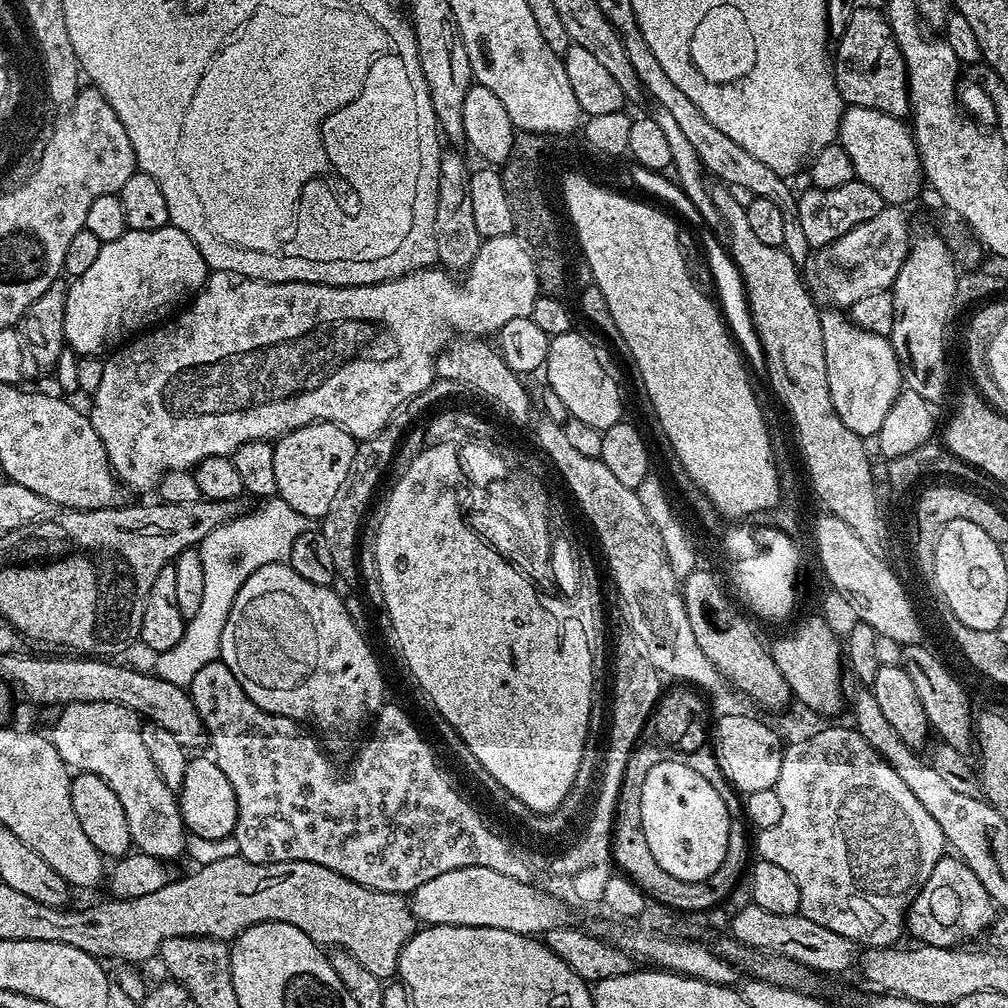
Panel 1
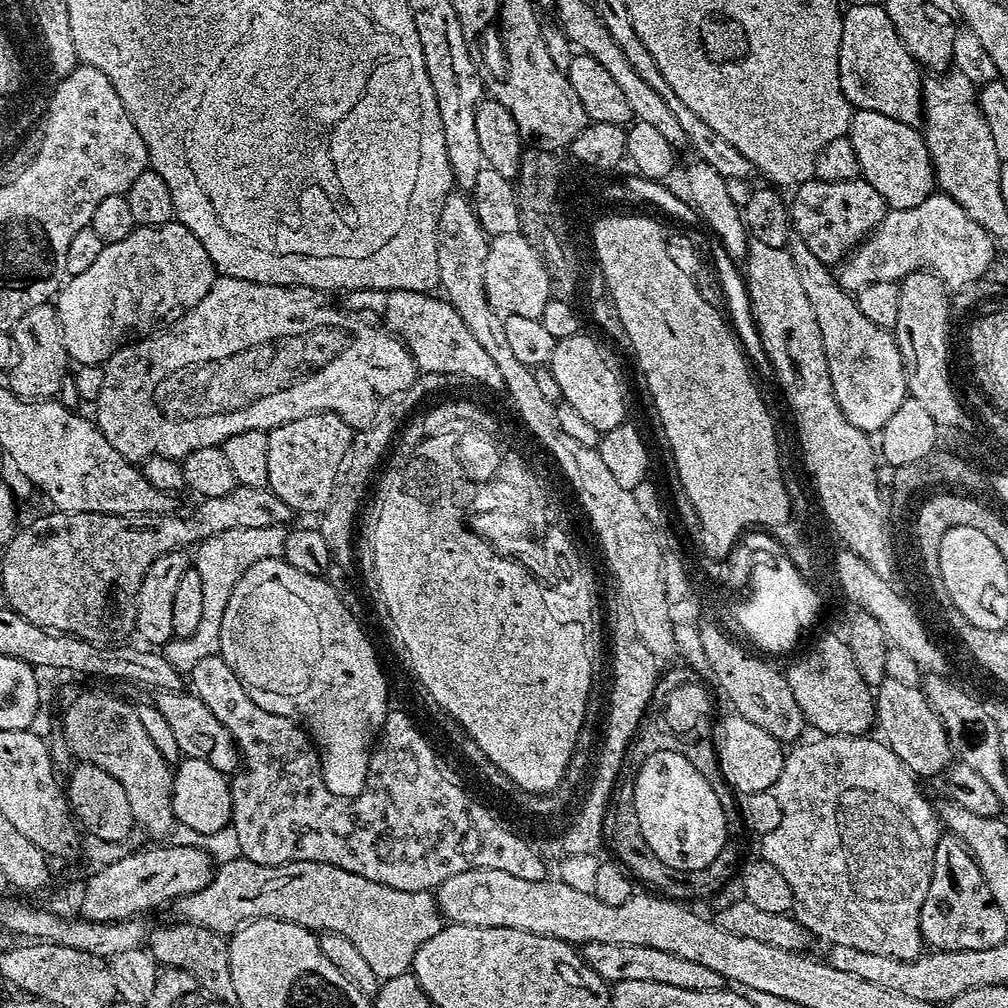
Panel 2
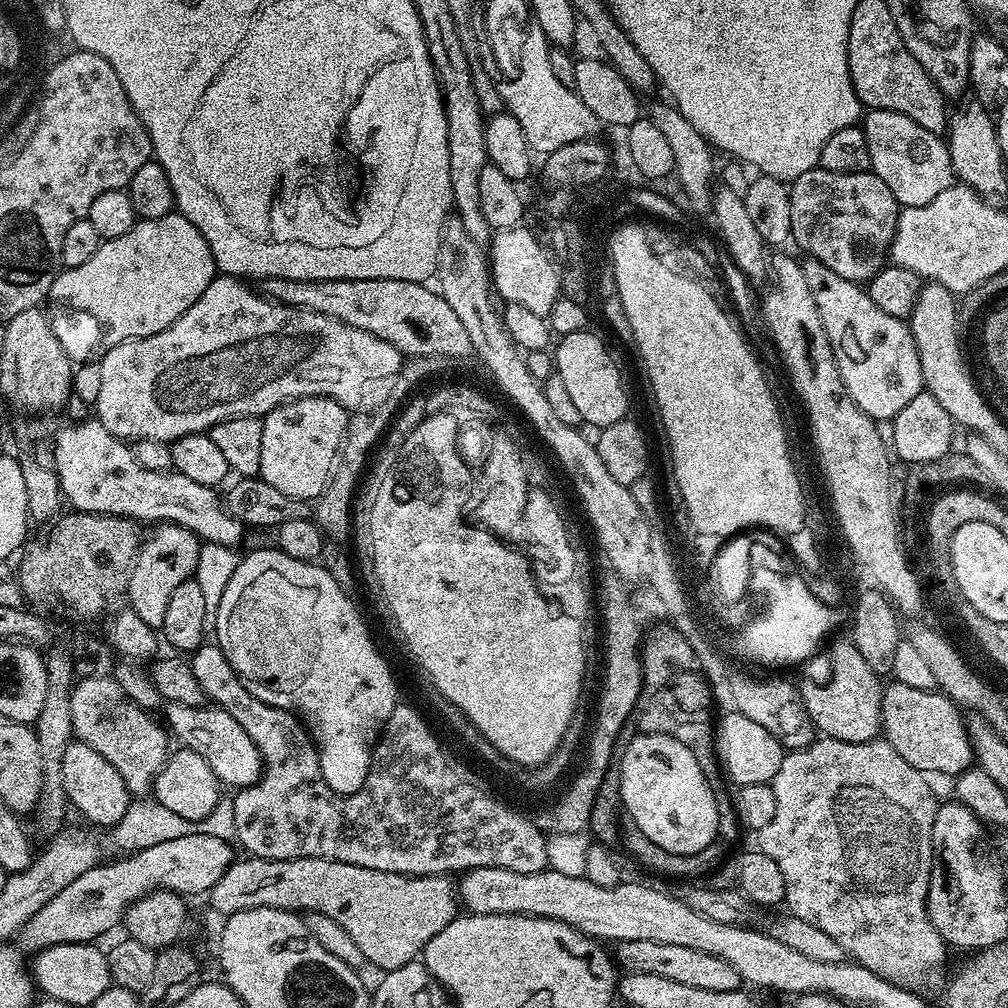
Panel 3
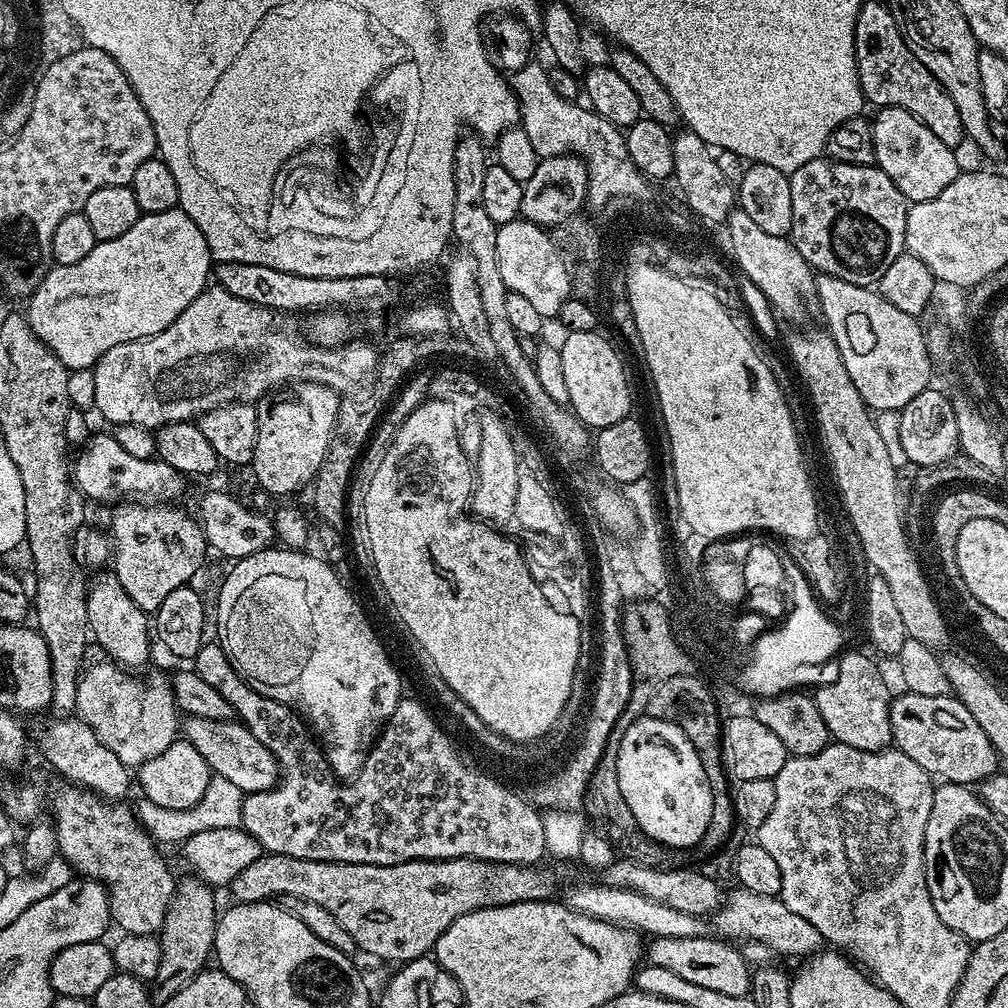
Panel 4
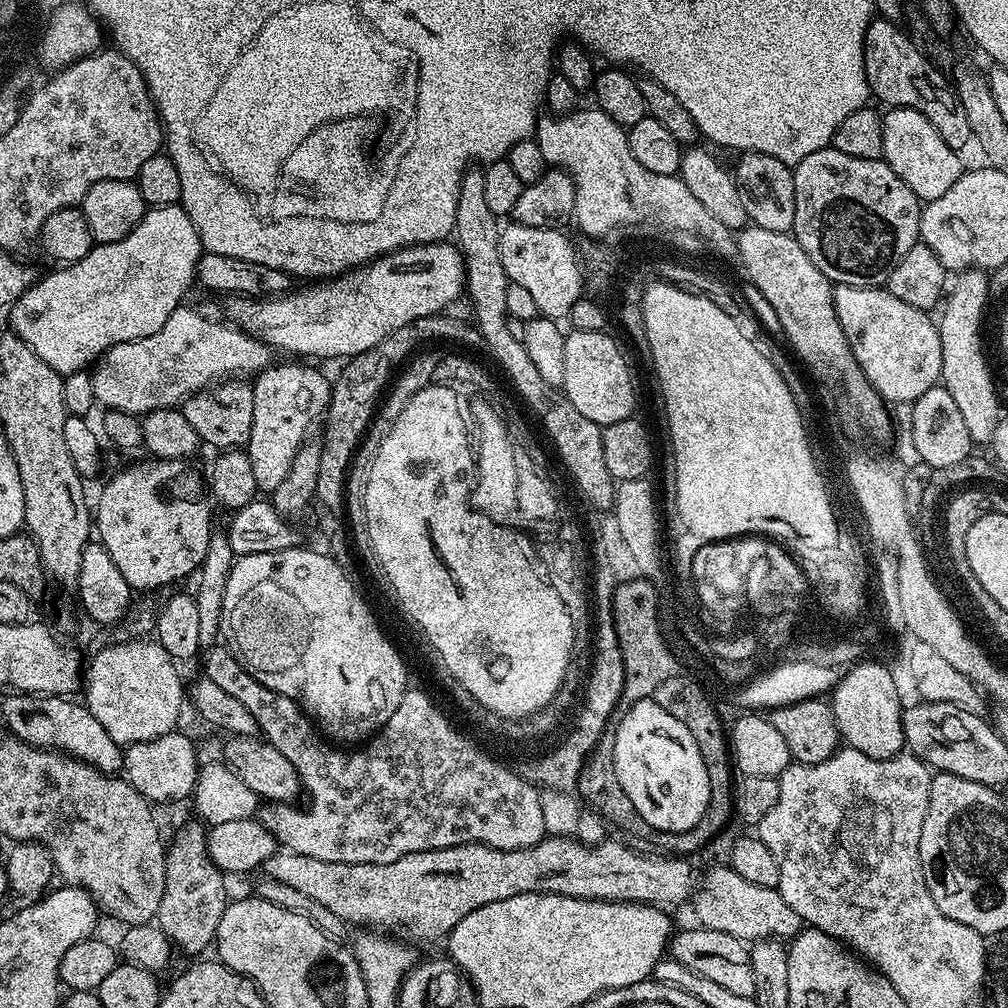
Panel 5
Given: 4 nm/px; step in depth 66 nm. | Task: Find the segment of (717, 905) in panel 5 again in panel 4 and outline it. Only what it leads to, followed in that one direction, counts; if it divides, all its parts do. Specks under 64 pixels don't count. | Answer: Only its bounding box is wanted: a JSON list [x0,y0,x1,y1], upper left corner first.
[714,886,825,958]

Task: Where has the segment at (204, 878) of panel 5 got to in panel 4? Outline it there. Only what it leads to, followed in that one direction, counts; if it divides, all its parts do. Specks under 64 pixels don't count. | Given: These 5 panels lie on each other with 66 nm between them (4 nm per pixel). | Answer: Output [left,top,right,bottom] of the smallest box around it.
[150,878,218,1006]

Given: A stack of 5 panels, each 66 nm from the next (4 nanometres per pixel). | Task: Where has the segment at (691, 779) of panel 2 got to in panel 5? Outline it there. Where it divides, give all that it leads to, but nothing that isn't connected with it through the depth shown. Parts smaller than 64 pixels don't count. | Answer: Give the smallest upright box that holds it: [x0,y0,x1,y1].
[614,698,710,832]

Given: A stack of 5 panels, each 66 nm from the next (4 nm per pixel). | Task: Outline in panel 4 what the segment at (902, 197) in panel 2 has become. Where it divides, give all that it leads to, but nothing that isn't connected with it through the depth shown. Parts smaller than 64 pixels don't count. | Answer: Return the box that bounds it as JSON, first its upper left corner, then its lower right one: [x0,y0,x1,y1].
[871,108,962,204]

